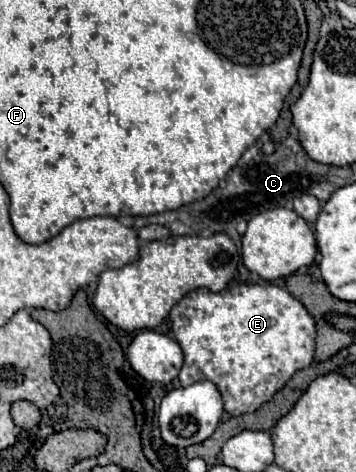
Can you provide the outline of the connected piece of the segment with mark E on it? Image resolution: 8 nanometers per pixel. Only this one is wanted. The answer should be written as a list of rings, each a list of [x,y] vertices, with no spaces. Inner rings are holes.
[[[248,283],[226,287],[220,293],[208,289],[194,289],[186,293],[170,311],[172,333],[184,351],[184,365],[180,371],[180,383],[192,385],[196,381],[212,381],[224,401],[224,409],[230,415],[242,415],[256,411],[262,403],[270,401],[286,381],[300,369],[314,361],[316,325],[304,305],[296,301],[284,287],[272,283]]]

